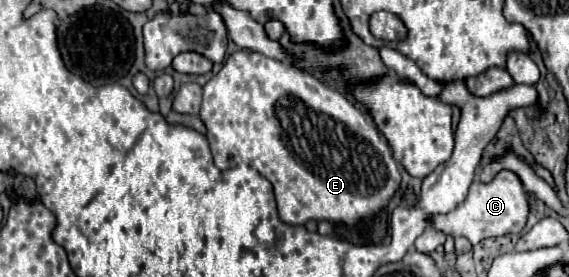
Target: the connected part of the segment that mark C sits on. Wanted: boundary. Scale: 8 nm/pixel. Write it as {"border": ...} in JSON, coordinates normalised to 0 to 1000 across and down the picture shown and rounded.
{"border":[[[879,617],[861,661],[840,661],[840,639],[837,639],[837,653],[826,668],[819,718],[798,762],[780,776],[759,776],[752,805],[759,827],[780,834],[784,848],[794,848],[794,856],[812,848],[826,863],[830,884],[837,884],[854,856],[914,841],[924,812],[928,762],[931,762],[931,726],[921,726],[921,675],[914,646],[900,617]]]}

